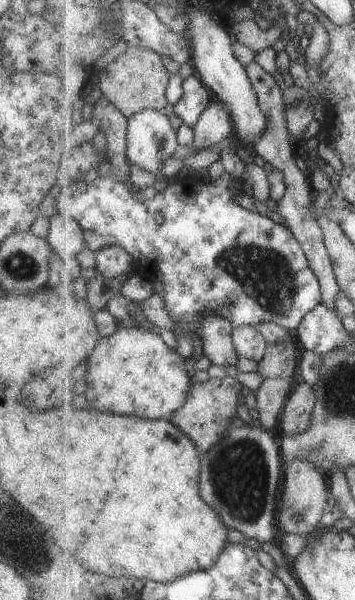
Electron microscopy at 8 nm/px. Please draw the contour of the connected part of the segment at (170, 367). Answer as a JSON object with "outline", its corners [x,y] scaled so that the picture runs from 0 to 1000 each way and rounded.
{"outline":[[[335,545],[307,563],[282,567],[228,628],[251,638],[245,665],[256,678],[408,698],[482,698],[530,665],[544,638],[538,622],[521,598],[448,555]]]}

